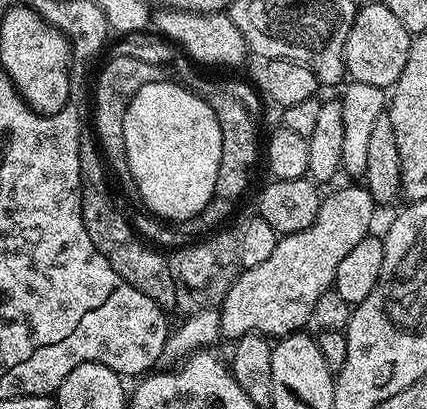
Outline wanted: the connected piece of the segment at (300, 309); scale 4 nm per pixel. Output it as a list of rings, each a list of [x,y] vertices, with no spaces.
[[[348,183],[345,189],[336,189],[332,194],[325,196],[320,202],[318,219],[306,227],[306,231],[297,233],[285,233],[277,240],[273,253],[258,263],[258,267],[244,269],[240,278],[232,284],[226,299],[218,310],[220,314],[220,331],[225,338],[235,339],[247,333],[263,333],[269,339],[289,337],[292,333],[299,333],[312,319],[314,303],[318,298],[333,288],[336,283],[338,263],[357,243],[369,236],[372,225],[372,216],[378,212],[376,200],[370,195],[367,187],[360,183]]]

